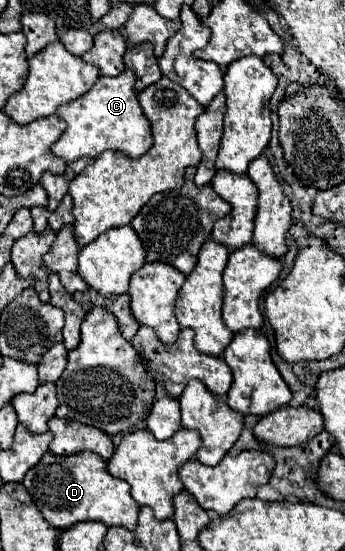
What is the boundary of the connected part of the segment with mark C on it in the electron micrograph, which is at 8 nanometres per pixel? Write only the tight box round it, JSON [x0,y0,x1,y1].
[51,70,153,162]

